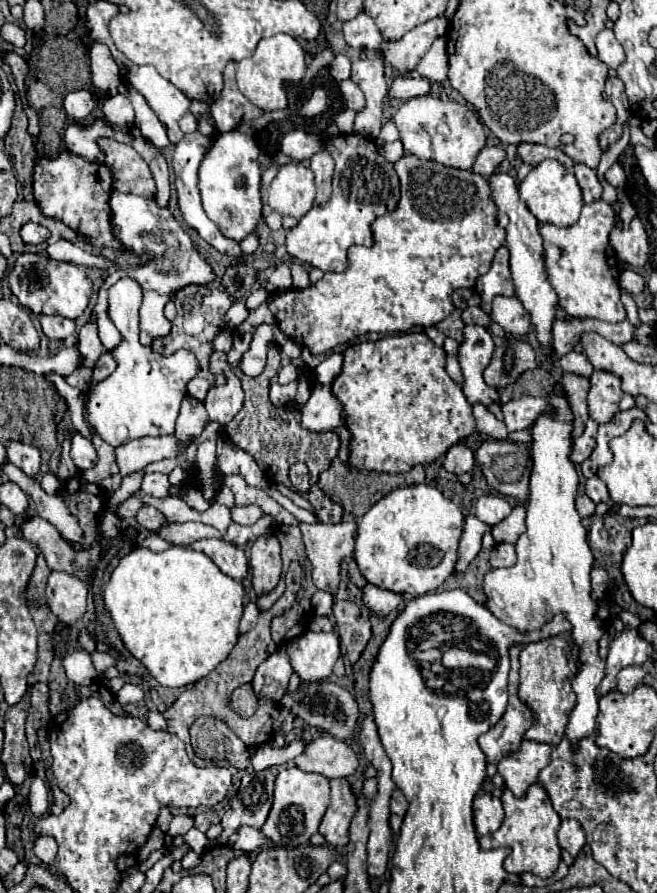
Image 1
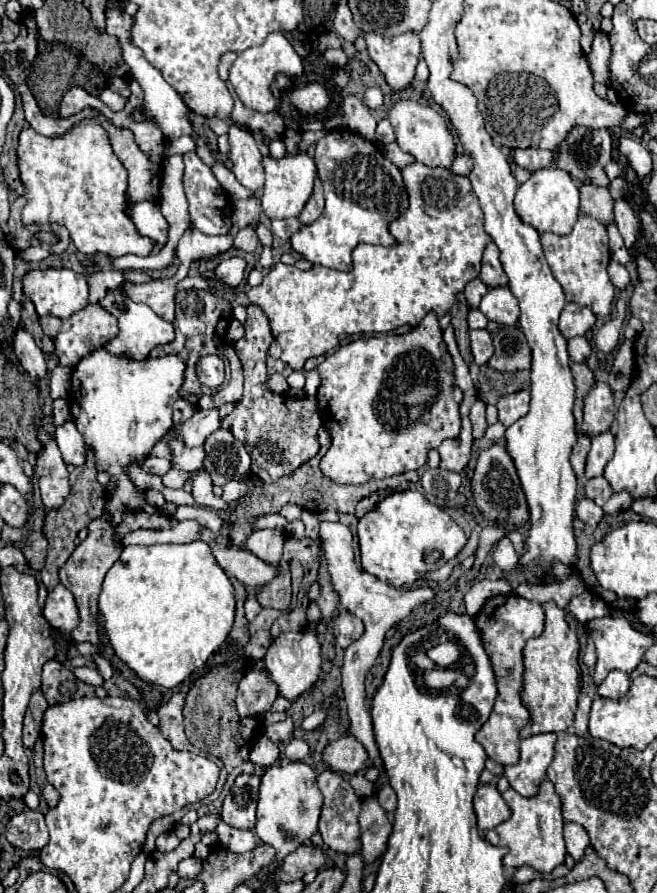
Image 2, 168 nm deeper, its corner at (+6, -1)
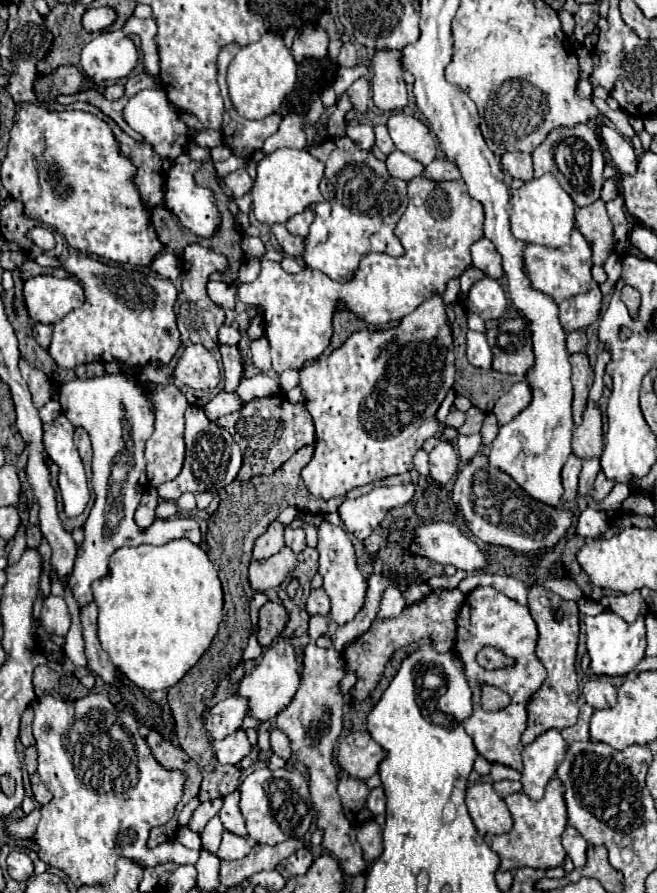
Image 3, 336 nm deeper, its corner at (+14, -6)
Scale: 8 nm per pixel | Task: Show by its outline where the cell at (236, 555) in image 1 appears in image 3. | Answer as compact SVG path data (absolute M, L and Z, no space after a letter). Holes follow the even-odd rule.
M284 547L280 553L264 561L250 561L248 579L254 591L268 591L278 587L284 577L296 567L296 555L290 547Z

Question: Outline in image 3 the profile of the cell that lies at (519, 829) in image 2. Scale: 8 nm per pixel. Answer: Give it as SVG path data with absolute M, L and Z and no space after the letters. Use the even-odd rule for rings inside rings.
M550 779L540 801L528 799L524 793L514 793L504 797L508 811L512 813L514 827L504 835L486 835L486 845L500 855L500 871L514 871L518 867L532 869L552 869L564 863L566 853L560 843L560 835L566 829L566 805L564 805L564 785L558 779Z

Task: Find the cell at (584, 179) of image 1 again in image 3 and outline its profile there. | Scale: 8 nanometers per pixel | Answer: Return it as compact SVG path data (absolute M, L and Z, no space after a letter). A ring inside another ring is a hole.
M598 199L586 207L576 207L576 229L590 241L594 265L604 265L614 247L612 221L606 213L606 203Z

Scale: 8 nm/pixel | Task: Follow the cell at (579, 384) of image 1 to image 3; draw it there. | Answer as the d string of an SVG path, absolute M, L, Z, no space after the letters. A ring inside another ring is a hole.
M584 353L570 355L570 365L572 365L572 385L574 385L574 425L578 427L582 421L582 411L588 401L588 391L592 387L594 373Z

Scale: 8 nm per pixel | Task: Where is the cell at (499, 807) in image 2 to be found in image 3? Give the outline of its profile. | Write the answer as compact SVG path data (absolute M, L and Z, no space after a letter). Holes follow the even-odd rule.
M476 783L468 787L466 803L480 835L502 835L512 829L512 815L504 801L494 793L492 783Z

